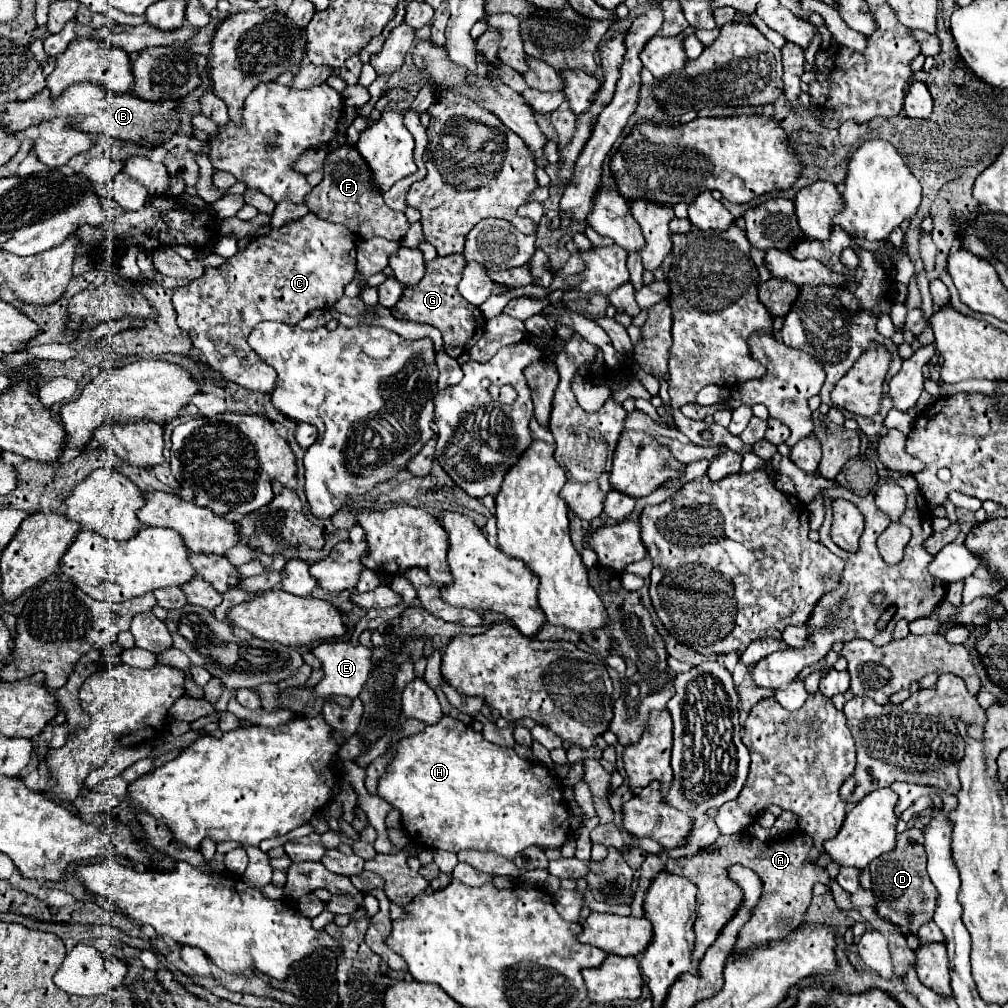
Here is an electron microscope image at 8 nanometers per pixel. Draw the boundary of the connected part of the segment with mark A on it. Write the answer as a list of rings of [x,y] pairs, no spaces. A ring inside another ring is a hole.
[[[798,827],[790,833],[794,837],[780,837],[770,841],[758,841],[746,833],[734,833],[734,835],[720,835],[718,841],[702,853],[696,853],[690,859],[668,859],[666,871],[674,875],[690,877],[694,885],[698,885],[696,895],[696,921],[694,921],[694,933],[696,933],[696,947],[692,953],[694,961],[700,961],[706,953],[706,949],[716,941],[718,933],[724,929],[724,925],[734,917],[738,907],[744,901],[742,889],[728,879],[728,867],[734,863],[740,865],[754,865],[754,873],[762,879],[762,895],[758,905],[752,909],[750,921],[742,927],[738,941],[732,949],[732,955],[746,951],[754,945],[770,943],[778,937],[786,937],[786,933],[794,927],[798,927],[804,921],[804,911],[810,905],[812,899],[812,887],[814,883],[830,883],[828,871],[816,865],[806,865],[806,853],[812,849],[810,837],[806,837]]]

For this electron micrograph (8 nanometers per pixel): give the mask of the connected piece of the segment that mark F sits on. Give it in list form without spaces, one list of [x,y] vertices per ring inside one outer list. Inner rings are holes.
[[[342,145],[328,153],[326,165],[322,169],[324,179],[306,195],[308,209],[326,219],[330,223],[340,223],[356,233],[360,239],[384,237],[390,241],[402,241],[410,223],[402,211],[390,209],[382,197],[370,195],[370,173],[366,173],[366,165],[362,165],[362,157],[352,145]]]

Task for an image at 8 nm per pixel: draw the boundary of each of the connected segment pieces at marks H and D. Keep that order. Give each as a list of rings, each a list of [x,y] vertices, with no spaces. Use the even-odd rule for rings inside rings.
[[[444,715],[436,725],[404,737],[392,751],[394,755],[386,775],[378,783],[378,795],[402,813],[402,825],[410,839],[430,849],[458,853],[462,849],[494,851],[514,859],[526,847],[560,849],[570,839],[572,813],[562,799],[562,791],[548,767],[536,761],[520,759],[514,749],[500,747],[476,733],[472,727]]]
[[[918,827],[900,833],[896,849],[876,857],[868,869],[872,873],[872,893],[876,895],[874,909],[880,919],[898,925],[904,933],[918,933],[924,923],[932,921],[938,891],[926,873],[926,853],[922,845],[922,831]]]

